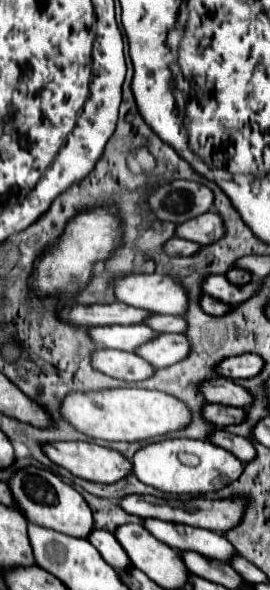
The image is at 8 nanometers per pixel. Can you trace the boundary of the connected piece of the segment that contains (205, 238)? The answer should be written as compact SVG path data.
M209 210L197 218L191 218L189 222L183 222L177 228L177 236L197 242L201 246L207 246L225 236L225 226L221 222L221 216L213 210Z

